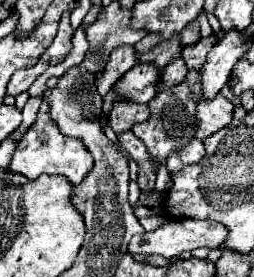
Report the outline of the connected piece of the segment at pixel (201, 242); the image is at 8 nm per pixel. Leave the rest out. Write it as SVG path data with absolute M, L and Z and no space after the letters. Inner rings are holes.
M172 219L164 225L160 225L154 231L146 231L142 235L134 235L130 239L130 253L132 255L162 255L166 259L178 257L182 251L192 251L198 247L214 249L226 241L226 227L216 221L196 221L196 219Z

